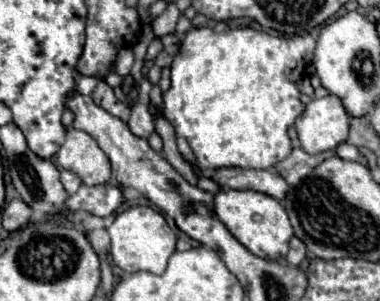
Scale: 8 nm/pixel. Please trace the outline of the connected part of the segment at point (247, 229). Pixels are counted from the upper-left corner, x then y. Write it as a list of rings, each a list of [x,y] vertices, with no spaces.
[[[220,190],[214,196],[214,214],[230,230],[230,234],[260,258],[280,260],[288,254],[288,240],[292,238],[292,226],[286,210],[280,202],[268,194],[252,190]]]

